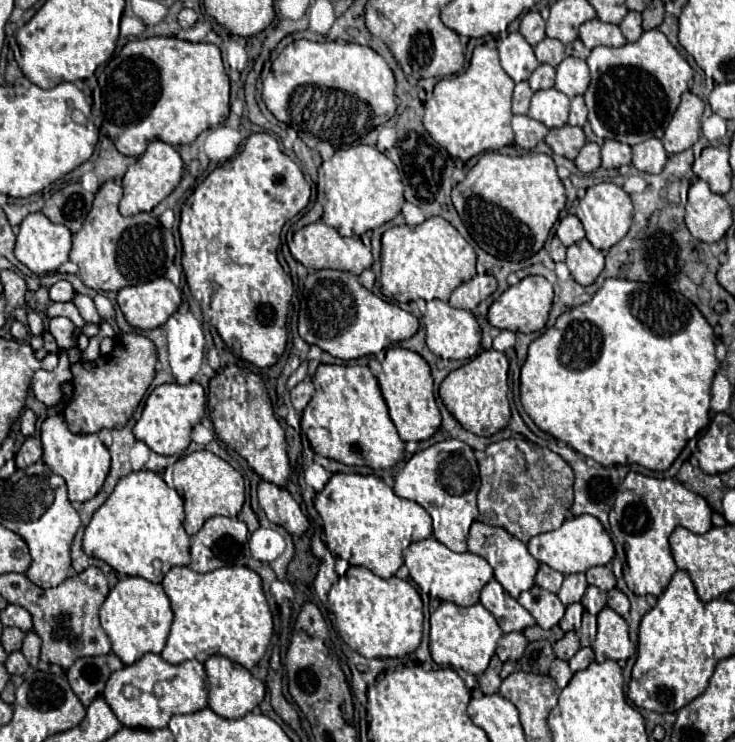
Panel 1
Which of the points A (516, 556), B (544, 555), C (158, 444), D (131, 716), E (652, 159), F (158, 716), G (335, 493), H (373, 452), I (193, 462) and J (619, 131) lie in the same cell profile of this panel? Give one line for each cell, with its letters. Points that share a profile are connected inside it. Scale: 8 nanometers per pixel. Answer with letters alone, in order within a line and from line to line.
A
B
C
D F
E
G
H
I
J

